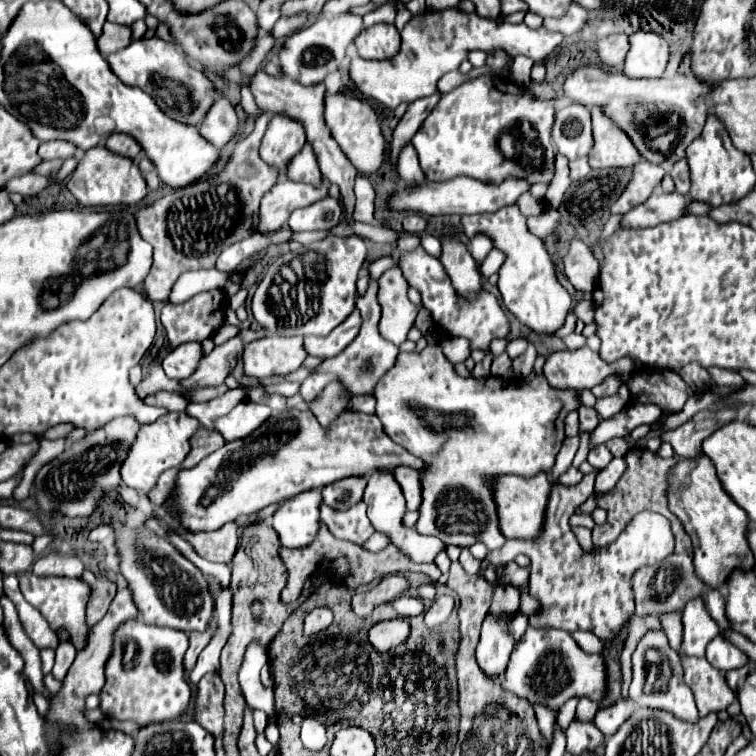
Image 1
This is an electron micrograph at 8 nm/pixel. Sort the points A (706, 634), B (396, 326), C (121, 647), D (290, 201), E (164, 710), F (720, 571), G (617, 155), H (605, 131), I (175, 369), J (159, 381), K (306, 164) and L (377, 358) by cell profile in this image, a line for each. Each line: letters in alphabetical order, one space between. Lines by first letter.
A
B
C E
D
F
G H
I
J
K
L

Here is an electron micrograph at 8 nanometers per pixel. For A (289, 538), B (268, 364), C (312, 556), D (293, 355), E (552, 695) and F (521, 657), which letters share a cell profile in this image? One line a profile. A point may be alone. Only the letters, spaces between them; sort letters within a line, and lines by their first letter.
A
B D
C
E F

